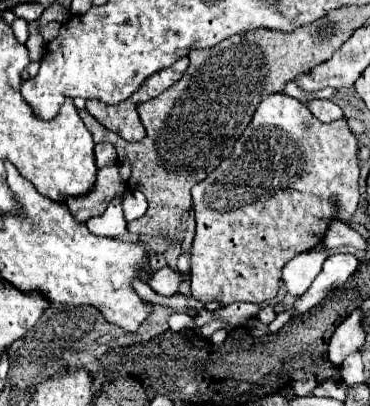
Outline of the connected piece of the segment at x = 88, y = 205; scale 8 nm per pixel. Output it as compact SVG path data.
M111 165L111 167L103 167L97 173L97 181L95 187L91 187L91 191L79 199L67 199L67 207L71 211L71 215L79 221L87 221L91 217L101 215L109 201L125 191L125 183L129 179L131 171L125 165Z

